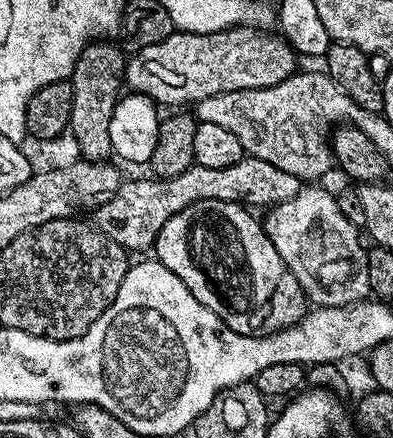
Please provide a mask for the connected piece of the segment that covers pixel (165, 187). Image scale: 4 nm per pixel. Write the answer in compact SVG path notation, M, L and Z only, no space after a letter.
M245 156L238 163L231 167L202 167L193 163L186 171L173 177L153 177L145 175L137 181L121 180L119 187L113 193L107 194L104 206L96 213L94 224L101 233L114 243L118 243L126 251L132 249L151 250L156 243L156 236L160 233L166 223L166 219L173 217L190 205L199 201L234 201L243 203L245 206L264 205L271 207L279 205L282 201L296 197L302 187L302 181L287 171L282 171L279 167L274 167L271 163L266 163L262 159Z

